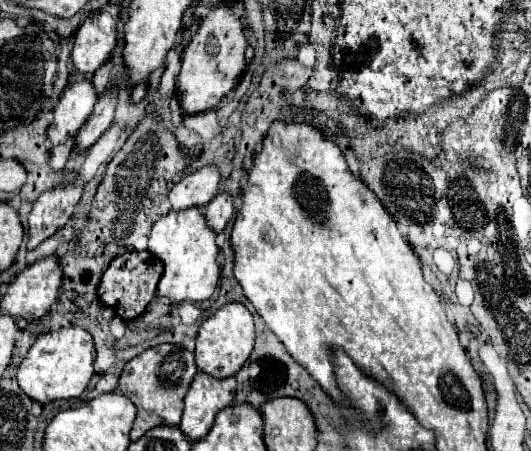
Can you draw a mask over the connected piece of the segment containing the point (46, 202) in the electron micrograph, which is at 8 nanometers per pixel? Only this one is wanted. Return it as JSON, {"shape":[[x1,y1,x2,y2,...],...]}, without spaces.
{"shape":[[68,183,68,185,58,185,52,191,46,191,40,199,36,199,28,219,30,223,28,251,32,251,42,241,52,237,60,227,64,227,70,221,74,205,80,201,82,193,84,185]]}

